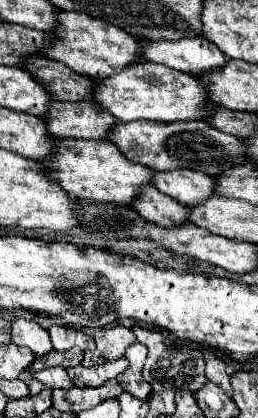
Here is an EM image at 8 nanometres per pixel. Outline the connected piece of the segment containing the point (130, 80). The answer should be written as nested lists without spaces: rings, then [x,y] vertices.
[[[135,62],[121,70],[121,74],[113,74],[113,78],[95,78],[93,80],[93,94],[91,100],[101,106],[105,112],[115,116],[119,122],[131,122],[131,120],[155,120],[155,122],[175,122],[175,120],[201,120],[205,116],[205,104],[207,104],[207,92],[201,86],[201,82],[185,72],[167,68],[163,64],[153,62]]]

